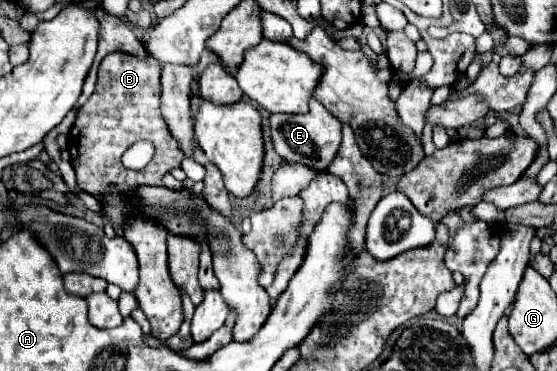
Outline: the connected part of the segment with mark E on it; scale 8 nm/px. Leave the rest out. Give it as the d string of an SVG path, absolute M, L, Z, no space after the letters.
M310 99L308 113L270 113L270 137L274 143L276 153L282 159L288 159L292 163L302 163L314 169L328 169L330 159L334 159L334 151L338 151L340 143L340 121L322 107L316 99Z

